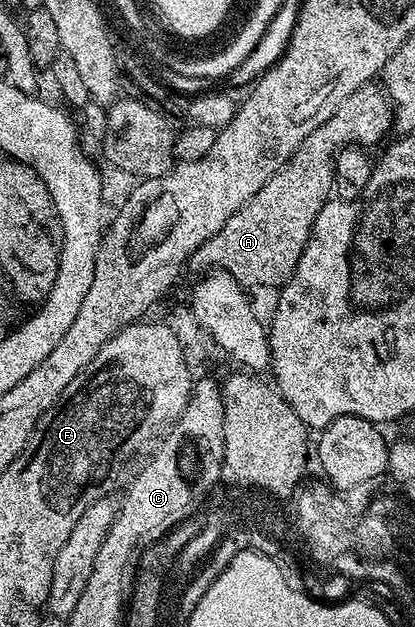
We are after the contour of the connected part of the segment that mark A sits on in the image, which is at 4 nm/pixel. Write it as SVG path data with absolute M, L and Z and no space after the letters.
M371 83L352 91L352 95L348 95L348 99L344 99L344 103L340 103L340 107L332 111L332 116L324 119L324 123L320 123L320 127L316 127L316 131L312 131L312 135L304 139L304 143L300 143L292 159L288 159L288 163L280 167L280 171L276 171L276 175L272 175L272 179L268 179L268 183L264 183L264 187L260 187L260 191L256 191L256 195L252 195L252 199L248 199L248 203L244 203L244 207L240 207L240 211L236 211L236 215L232 215L232 219L228 219L228 223L224 223L224 227L216 231L216 235L212 235L212 239L208 239L190 256L189 268L194 268L198 275L207 271L227 273L247 291L277 290L286 285L296 271L296 263L300 263L300 255L314 232L316 215L320 215L327 201L331 200L334 189L334 161L339 153L347 147L381 146L387 140L386 132L391 132L393 121L394 111L385 89Z

